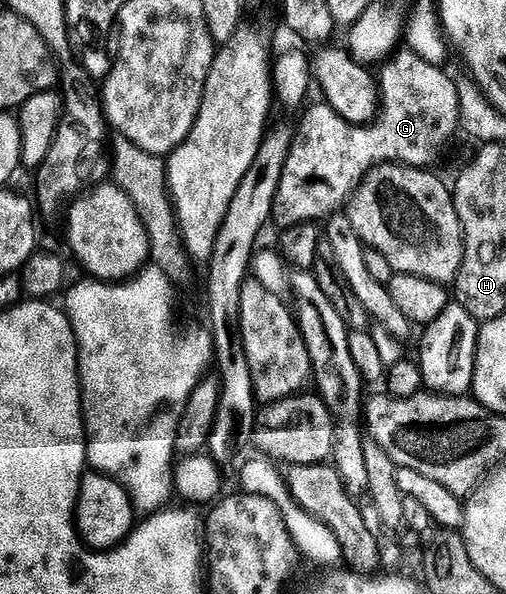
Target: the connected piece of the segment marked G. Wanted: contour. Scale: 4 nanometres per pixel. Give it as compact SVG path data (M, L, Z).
M399 50L394 53L382 65L382 74L378 77L378 88L381 93L381 109L378 111L377 119L364 126L350 124L345 118L341 117L332 109L328 107L326 103L319 102L315 104L303 117L299 120L299 129L293 132L291 136L291 149L289 150L289 158L285 158L285 166L283 167L283 173L281 174L281 182L277 186L277 194L275 195L275 205L271 211L274 223L279 223L280 229L292 228L293 225L306 224L310 222L319 222L324 218L330 217L333 213L342 209L346 205L347 201L351 199L352 193L355 192L355 187L360 183L364 176L371 171L378 164L384 164L386 162L394 162L398 165L404 165L412 170L427 170L432 167L431 163L442 154L447 148L447 143L455 136L455 131L460 131L460 117L459 117L459 85L455 80L451 81L446 76L444 69L438 64L430 64L425 61L424 58L418 56L417 53L410 50Z

